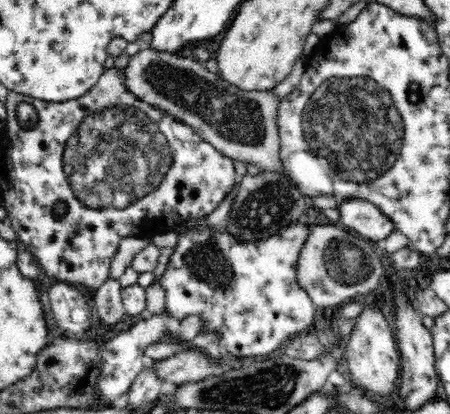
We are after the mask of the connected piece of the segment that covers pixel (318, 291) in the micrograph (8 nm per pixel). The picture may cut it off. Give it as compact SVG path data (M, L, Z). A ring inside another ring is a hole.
M339 224L310 226L310 233L295 261L297 284L320 308L339 306L351 297L373 291L379 285L384 266L371 245L368 238Z

